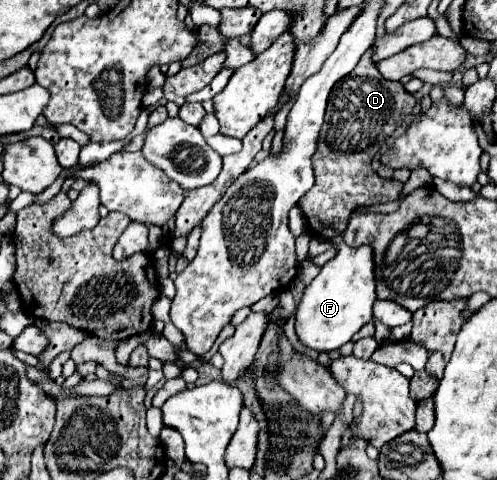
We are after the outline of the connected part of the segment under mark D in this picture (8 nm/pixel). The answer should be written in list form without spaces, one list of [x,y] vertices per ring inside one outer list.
[[[373,48],[361,56],[351,74],[343,76],[343,80],[335,84],[327,102],[325,124],[317,140],[317,152],[313,154],[315,184],[299,200],[299,208],[309,222],[309,230],[317,238],[333,240],[347,228],[353,208],[391,202],[399,198],[405,186],[395,178],[381,178],[371,170],[371,162],[387,142],[385,138],[391,136],[391,132],[401,126],[409,114],[413,114],[417,100],[401,82],[385,80],[379,74],[377,62],[371,62],[371,56]]]

